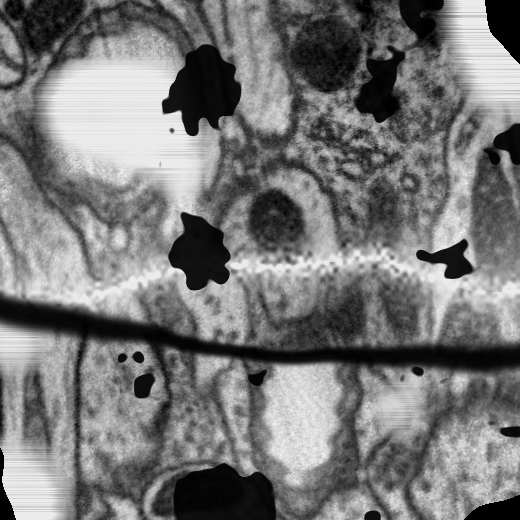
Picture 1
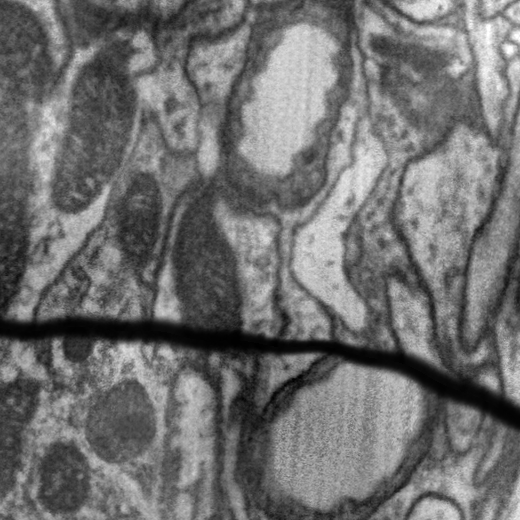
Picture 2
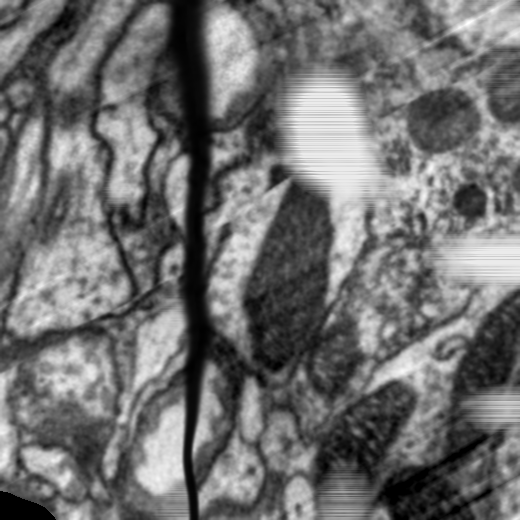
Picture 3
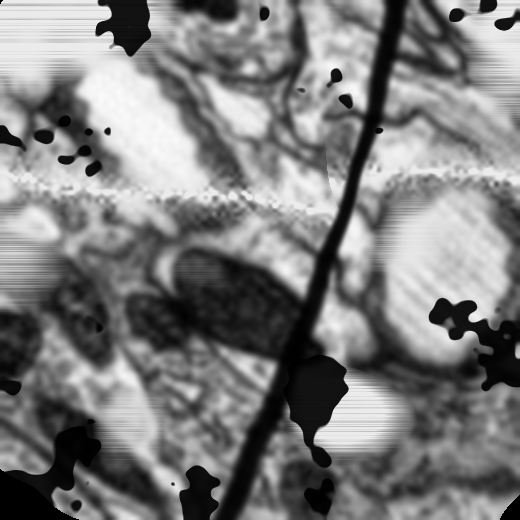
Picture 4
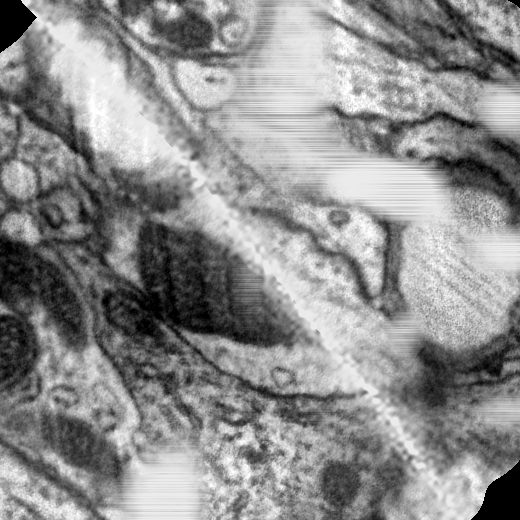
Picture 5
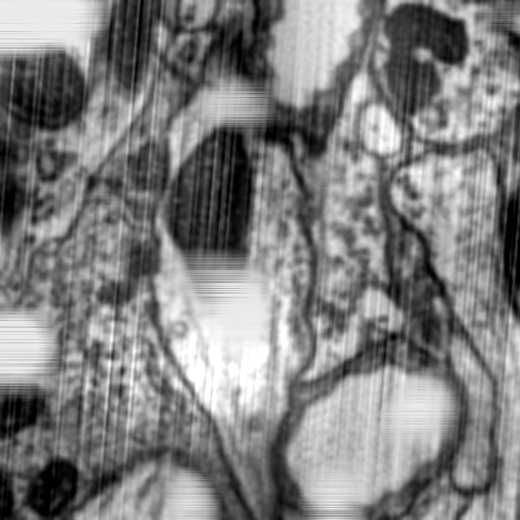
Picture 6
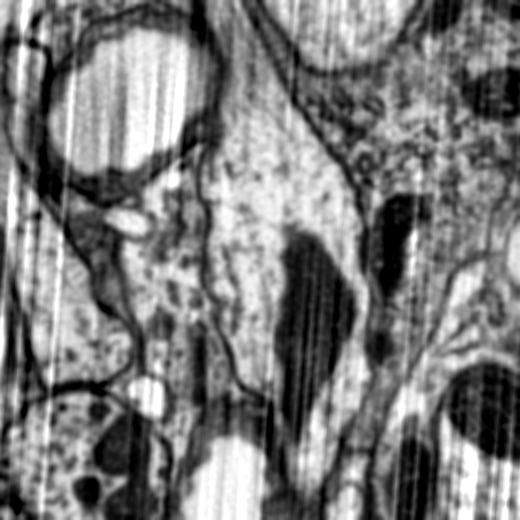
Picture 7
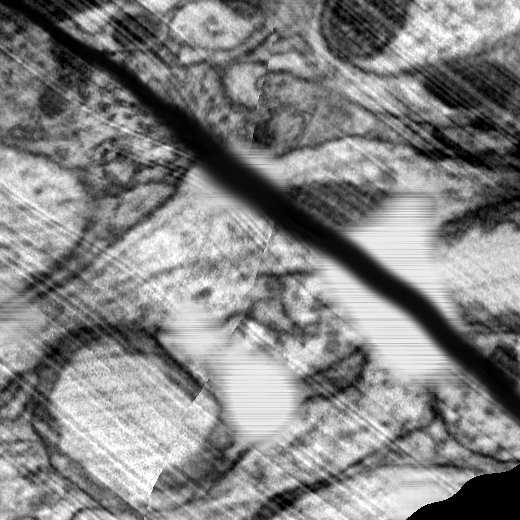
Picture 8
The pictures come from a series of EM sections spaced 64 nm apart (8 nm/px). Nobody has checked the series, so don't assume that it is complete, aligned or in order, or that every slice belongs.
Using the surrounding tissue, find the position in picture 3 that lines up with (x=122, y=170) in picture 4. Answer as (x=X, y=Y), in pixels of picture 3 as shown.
(x=207, y=435)

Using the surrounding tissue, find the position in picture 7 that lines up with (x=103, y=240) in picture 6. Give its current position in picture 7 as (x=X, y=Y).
(x=418, y=265)

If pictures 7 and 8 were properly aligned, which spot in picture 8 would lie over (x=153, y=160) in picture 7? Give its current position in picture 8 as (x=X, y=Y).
(x=179, y=383)

